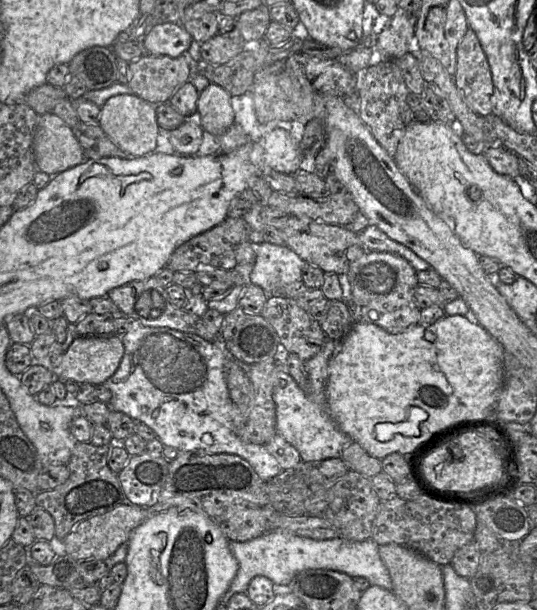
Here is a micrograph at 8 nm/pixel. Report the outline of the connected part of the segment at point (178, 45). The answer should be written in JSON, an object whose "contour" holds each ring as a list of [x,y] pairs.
{"contour":[[[178,23],[154,25],[142,38],[146,54],[178,57],[188,51],[191,35]]]}

